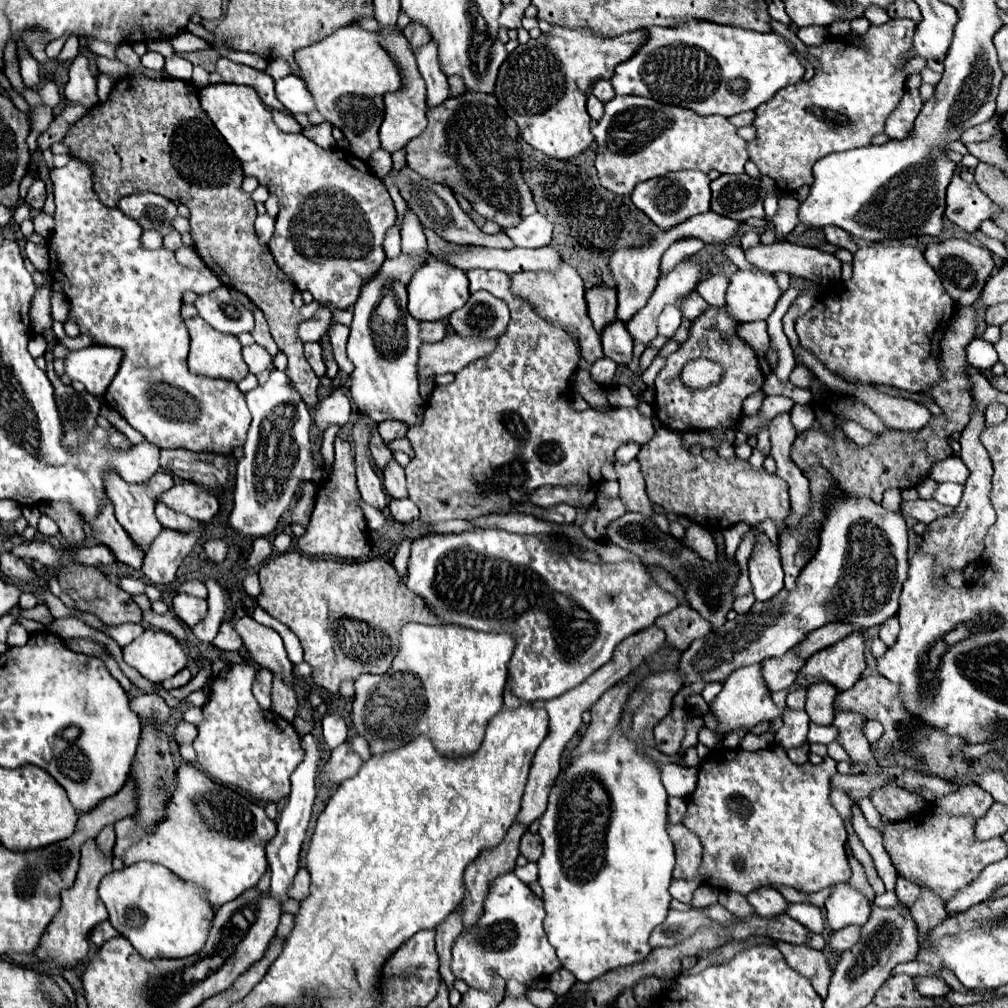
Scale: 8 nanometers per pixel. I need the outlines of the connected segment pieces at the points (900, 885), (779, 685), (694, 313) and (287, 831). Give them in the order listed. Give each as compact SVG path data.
M897 876L897 888L895 888L895 894L897 894L897 898L899 898L903 904L913 906L913 902L915 902L917 896L919 896L919 886L917 886L915 882L903 878L903 876Z
M791 648L785 656L765 660L763 672L765 672L765 682L769 684L769 690L777 692L777 690L789 688L803 664L805 664L805 658L801 658L795 648Z
M691 292L691 294L683 300L683 304L681 304L683 318L687 318L687 320L695 320L707 306L709 306L709 304L707 304L697 292Z
M307 734L301 738L301 746L305 750L305 760L301 766L297 766L297 770L291 776L291 794L289 794L289 802L285 804L283 812L277 818L277 836L267 844L267 860L269 860L269 868L271 868L271 896L279 900L279 904L285 904L289 900L287 890L293 884L293 878L299 870L299 852L301 852L301 844L307 832L307 824L311 818L311 808L313 808L313 800L315 800L315 778L317 778L317 766L321 760L321 746L319 740L313 734Z

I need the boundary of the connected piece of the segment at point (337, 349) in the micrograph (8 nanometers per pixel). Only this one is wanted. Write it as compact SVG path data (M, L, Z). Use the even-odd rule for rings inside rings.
M333 324L333 328L329 330L329 340L331 340L331 346L333 346L335 362L339 364L339 368L341 368L343 372L351 374L351 372L353 372L353 364L351 364L351 360L347 358L347 352L345 352L347 338L349 338L349 328L343 326L343 324Z

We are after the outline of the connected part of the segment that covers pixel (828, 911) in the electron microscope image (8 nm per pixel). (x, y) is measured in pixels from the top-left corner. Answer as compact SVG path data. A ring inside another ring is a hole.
M839 882L833 886L831 896L825 900L825 916L831 930L841 930L845 926L863 926L871 914L871 904L867 896L853 888L849 882Z

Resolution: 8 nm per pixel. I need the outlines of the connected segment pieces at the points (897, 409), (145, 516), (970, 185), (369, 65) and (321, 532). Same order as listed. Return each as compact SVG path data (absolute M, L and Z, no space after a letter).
M855 382L855 386L857 388L853 394L863 404L867 404L877 416L881 416L881 420L885 420L885 424L889 424L889 428L917 432L923 426L927 426L927 422L933 418L933 414L919 402L881 394L873 386L857 384L857 382Z
M157 472L145 484L125 484L117 474L107 476L107 488L109 488L109 498L113 502L113 508L115 508L115 516L121 522L121 526L125 528L125 532L131 536L131 540L143 552L147 552L151 548L151 544L163 530L161 522L155 518L153 510L155 510L155 502L159 498L159 494L167 492L171 486L173 486L173 476L169 472Z
M959 172L953 174L947 188L945 208L945 216L953 224L973 234L983 220L991 220L997 212L1001 212L1001 206L995 204L975 182L965 182Z
M347 24L317 44L297 50L295 60L301 68L301 78L317 102L317 110L349 138L351 152L357 158L369 160L371 152L379 148L377 132L383 122L383 96L403 88L403 74L391 54L379 44L379 34L359 24Z
M335 438L335 462L333 472L321 484L315 500L315 510L305 534L297 540L305 556L335 556L341 560L359 560L371 556L371 540L365 514L359 506L359 488L355 478L355 458L347 440Z

